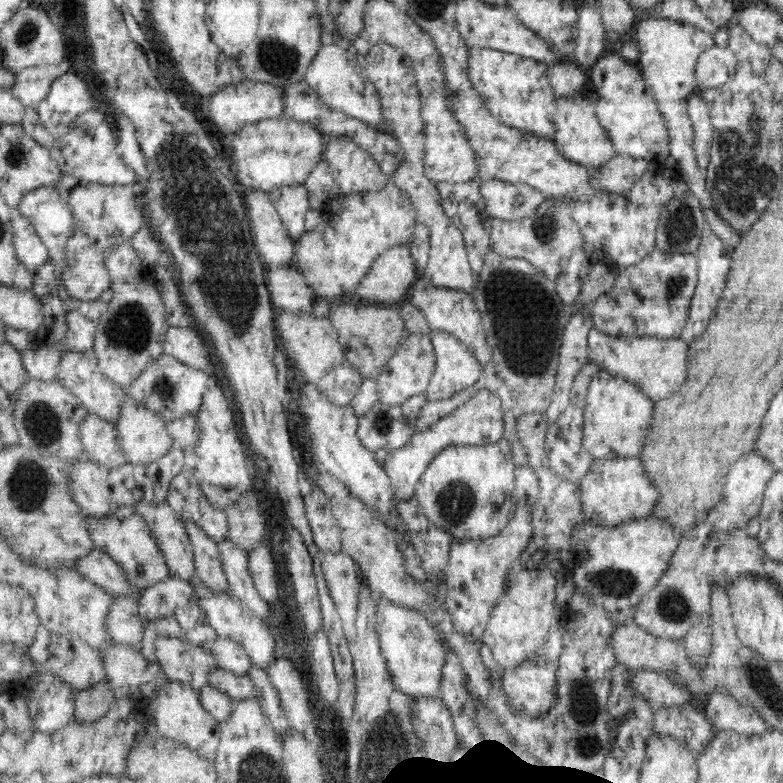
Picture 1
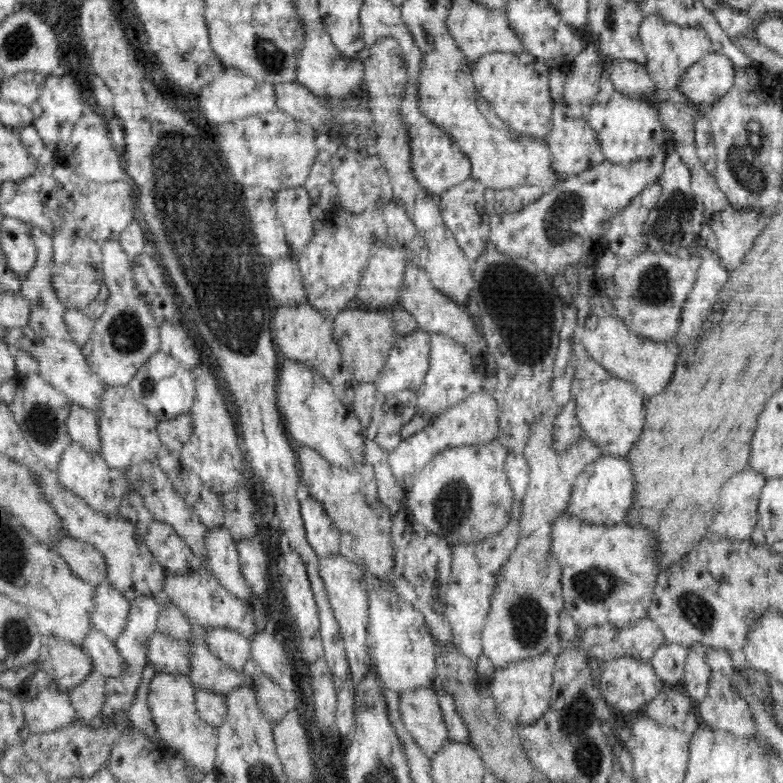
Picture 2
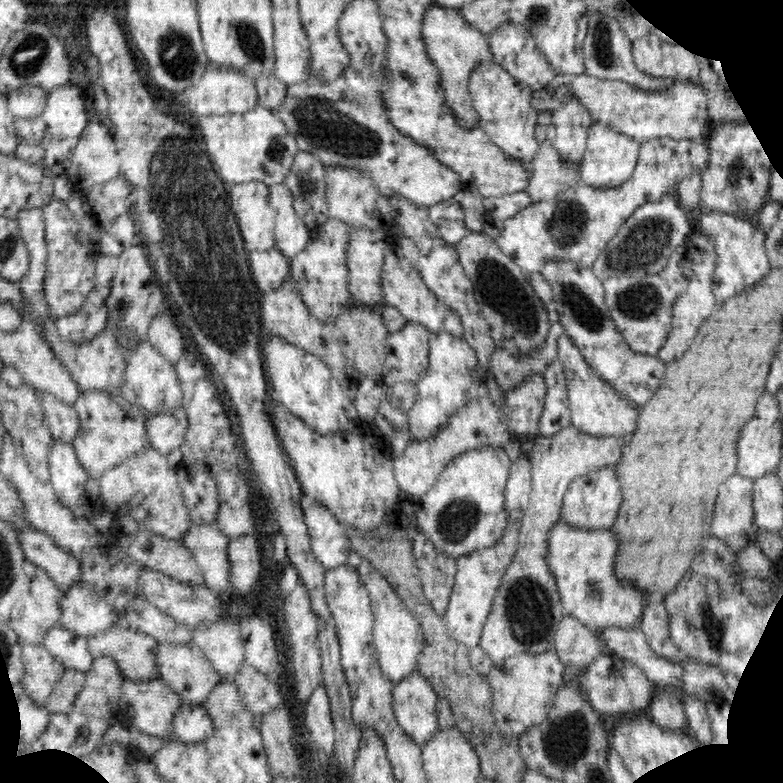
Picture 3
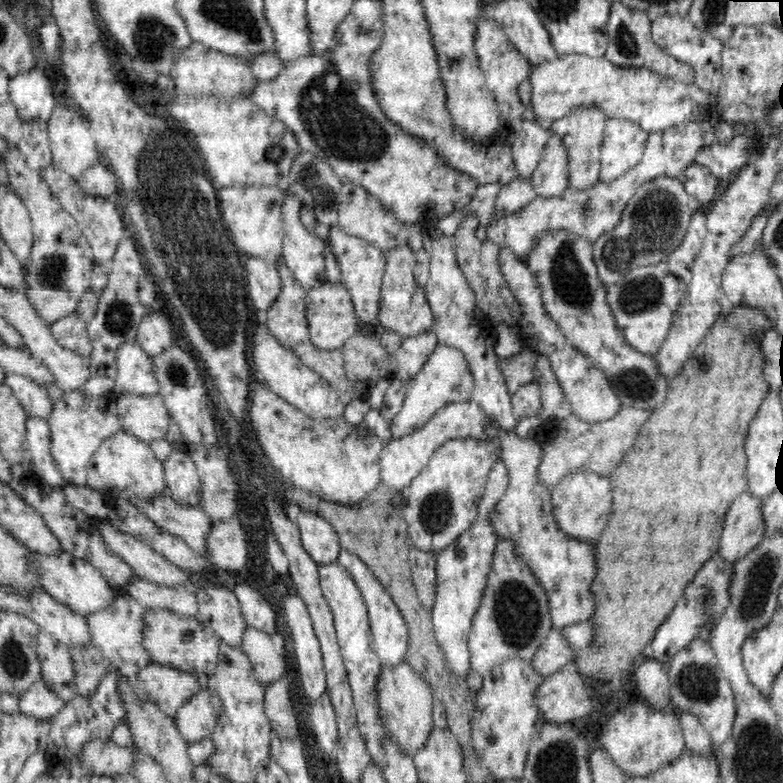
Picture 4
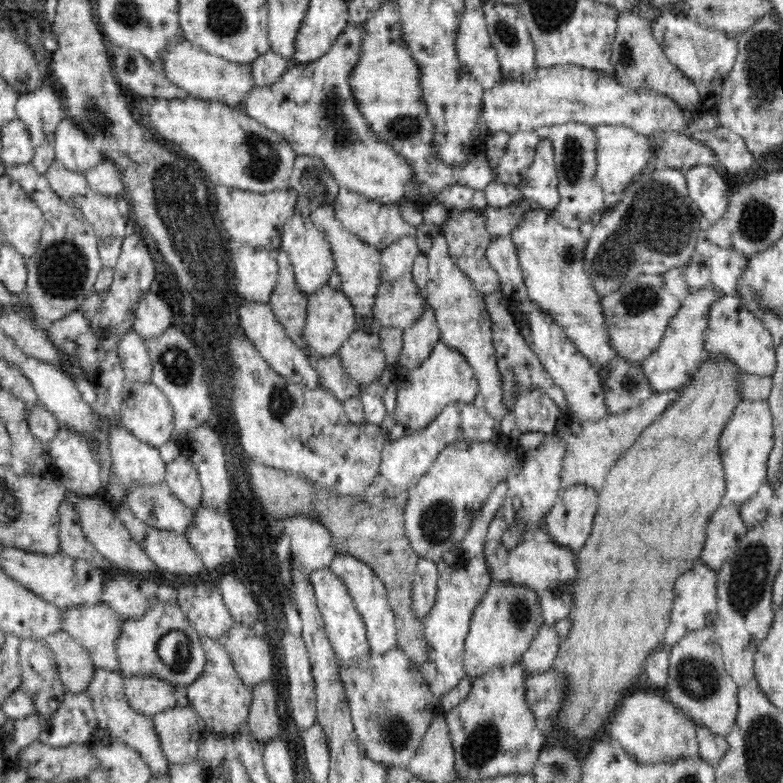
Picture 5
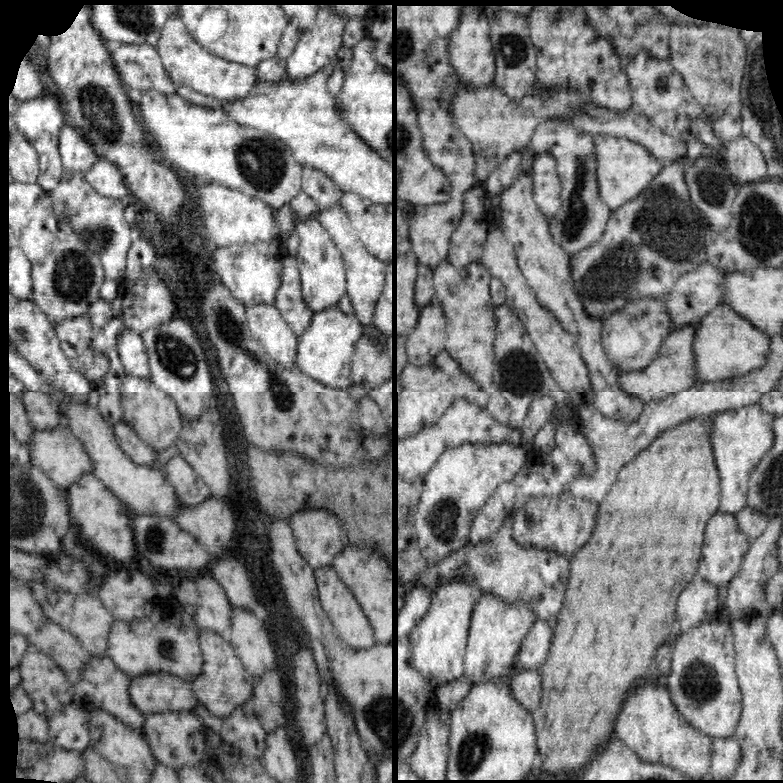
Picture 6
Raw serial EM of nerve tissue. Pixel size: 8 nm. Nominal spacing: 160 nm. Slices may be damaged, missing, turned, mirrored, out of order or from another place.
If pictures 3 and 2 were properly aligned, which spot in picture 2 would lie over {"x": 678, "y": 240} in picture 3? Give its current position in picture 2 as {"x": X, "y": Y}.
{"x": 690, "y": 221}

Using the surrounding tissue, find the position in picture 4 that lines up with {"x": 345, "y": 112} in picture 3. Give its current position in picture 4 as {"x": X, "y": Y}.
{"x": 360, "y": 103}

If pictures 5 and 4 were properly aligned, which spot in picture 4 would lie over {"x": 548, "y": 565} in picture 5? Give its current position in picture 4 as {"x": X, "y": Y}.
{"x": 545, "y": 565}

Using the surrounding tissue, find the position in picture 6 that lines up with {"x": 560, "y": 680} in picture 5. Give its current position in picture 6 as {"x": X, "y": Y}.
{"x": 566, "y": 677}

